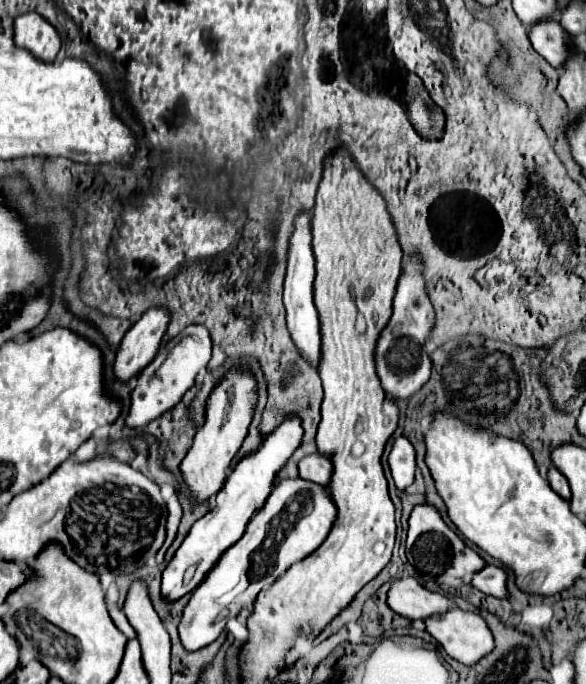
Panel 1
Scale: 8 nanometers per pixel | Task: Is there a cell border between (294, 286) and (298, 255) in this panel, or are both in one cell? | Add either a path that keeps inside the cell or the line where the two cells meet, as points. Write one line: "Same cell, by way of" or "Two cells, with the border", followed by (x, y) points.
Same cell, by way of (302, 266)

